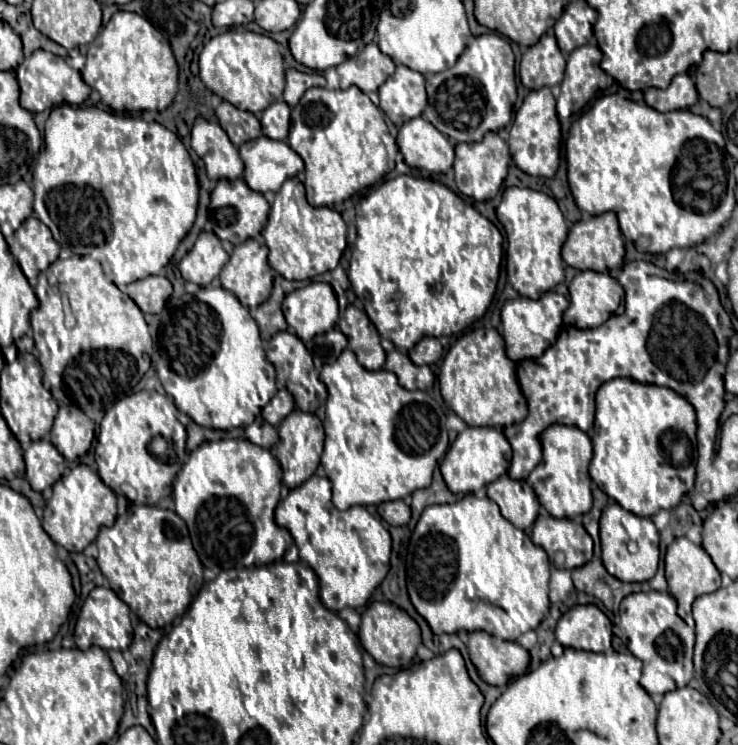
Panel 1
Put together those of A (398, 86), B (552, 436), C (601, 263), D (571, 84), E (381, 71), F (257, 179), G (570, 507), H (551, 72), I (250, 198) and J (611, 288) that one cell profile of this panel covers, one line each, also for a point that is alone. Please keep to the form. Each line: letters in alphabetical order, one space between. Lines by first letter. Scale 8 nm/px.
A
B G
C
D
E
F
H
I
J

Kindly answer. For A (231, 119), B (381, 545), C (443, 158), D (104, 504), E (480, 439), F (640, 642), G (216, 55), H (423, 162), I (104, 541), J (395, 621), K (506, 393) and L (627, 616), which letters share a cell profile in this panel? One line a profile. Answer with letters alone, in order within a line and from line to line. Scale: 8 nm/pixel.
A
B
C H
D
E
F L
G
I
J
K

